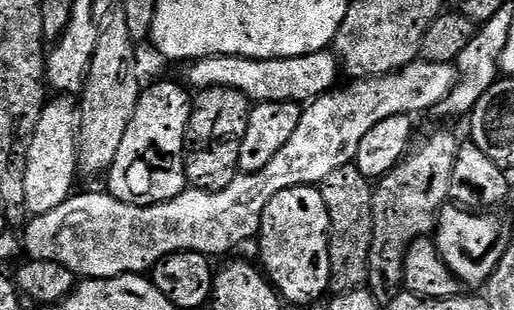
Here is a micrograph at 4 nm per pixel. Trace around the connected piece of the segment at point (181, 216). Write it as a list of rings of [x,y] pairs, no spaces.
[[[417,60],[403,66],[395,74],[384,74],[380,78],[358,78],[349,81],[349,86],[341,85],[331,92],[307,103],[300,111],[300,123],[294,136],[286,140],[286,145],[262,172],[253,174],[237,173],[234,181],[221,190],[197,190],[185,188],[178,197],[169,202],[159,202],[153,206],[135,206],[118,200],[107,192],[101,194],[73,193],[54,212],[38,214],[27,219],[24,230],[24,250],[33,262],[50,260],[54,264],[62,264],[62,268],[70,268],[70,272],[81,279],[117,278],[123,274],[144,274],[151,271],[156,263],[166,256],[177,254],[183,250],[215,256],[240,246],[257,237],[260,233],[260,221],[266,212],[266,204],[278,196],[286,188],[295,186],[316,186],[324,182],[330,172],[337,171],[344,165],[355,163],[358,144],[362,144],[366,132],[374,128],[374,124],[382,124],[390,116],[411,114],[419,116],[423,110],[431,111],[439,104],[456,83],[456,67],[452,64],[438,64]]]

